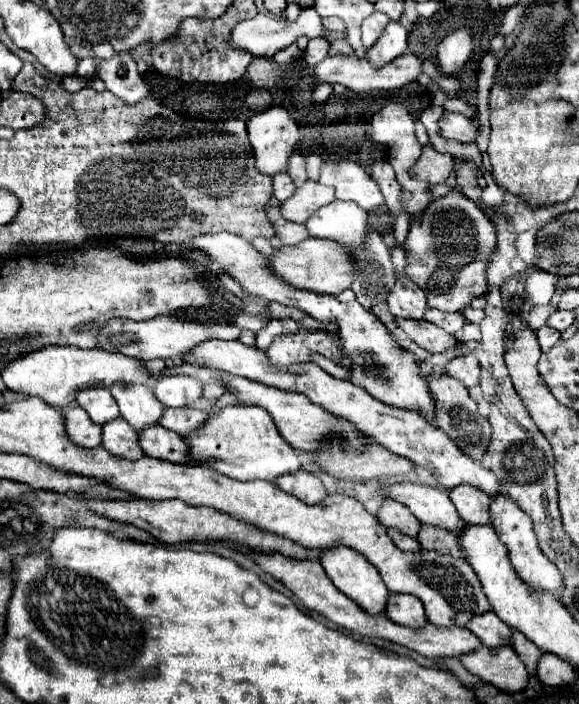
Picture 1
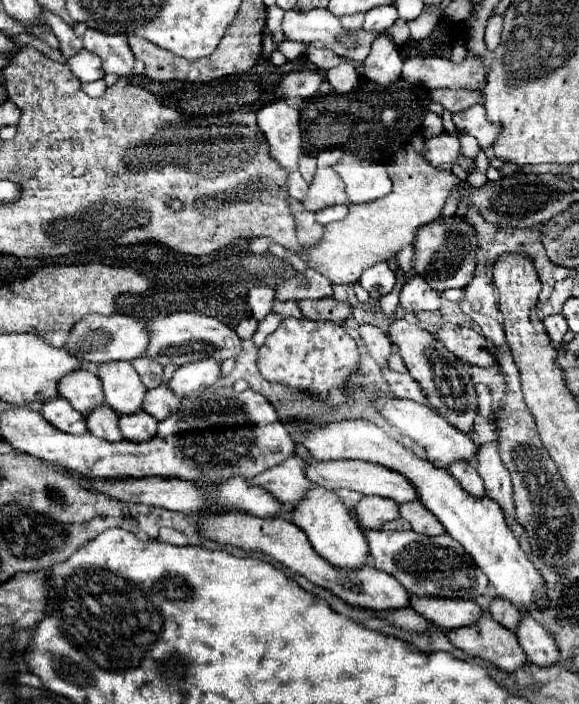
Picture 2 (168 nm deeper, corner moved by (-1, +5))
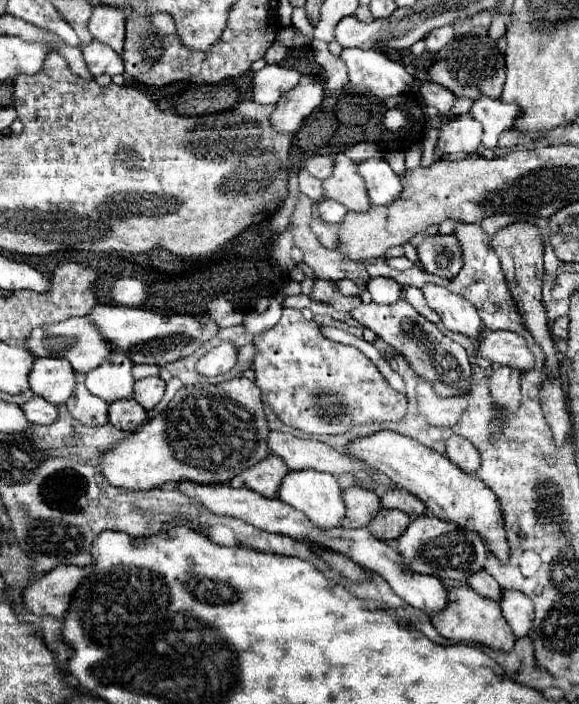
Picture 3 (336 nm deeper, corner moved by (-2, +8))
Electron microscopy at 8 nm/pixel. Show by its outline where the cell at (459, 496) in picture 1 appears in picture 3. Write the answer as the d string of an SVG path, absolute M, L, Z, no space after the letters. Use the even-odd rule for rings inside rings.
M452 435L446 441L446 457L466 473L474 473L480 467L480 455L476 447L460 435Z

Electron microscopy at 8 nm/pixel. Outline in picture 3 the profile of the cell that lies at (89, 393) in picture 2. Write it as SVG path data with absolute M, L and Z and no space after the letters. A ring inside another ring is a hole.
M40 357L34 361L28 383L34 395L44 397L52 405L64 405L74 391L76 375L70 371L70 363L58 357Z

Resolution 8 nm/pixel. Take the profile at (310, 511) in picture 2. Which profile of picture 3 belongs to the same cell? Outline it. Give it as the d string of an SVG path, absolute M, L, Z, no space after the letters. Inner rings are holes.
M288 471L286 477L282 479L278 487L278 499L288 503L290 507L302 511L310 521L314 521L320 529L330 529L330 527L342 527L342 517L344 517L344 503L342 503L342 493L340 485L334 475L326 475L320 471Z

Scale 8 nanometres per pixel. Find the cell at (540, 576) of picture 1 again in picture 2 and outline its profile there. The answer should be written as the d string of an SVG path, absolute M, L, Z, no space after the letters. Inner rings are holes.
M497 442L479 446L479 456L477 456L477 472L485 482L485 492L487 496L497 502L507 518L507 522L515 522L515 504L513 504L513 486L511 486L511 476L505 470L499 452L497 452Z

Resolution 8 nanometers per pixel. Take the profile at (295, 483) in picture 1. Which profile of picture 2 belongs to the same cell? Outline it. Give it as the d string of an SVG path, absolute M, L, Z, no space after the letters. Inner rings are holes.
M299 456L287 458L285 462L265 470L265 474L259 474L249 482L257 482L257 486L265 486L275 498L281 498L285 506L299 502L315 486L305 476L305 462Z

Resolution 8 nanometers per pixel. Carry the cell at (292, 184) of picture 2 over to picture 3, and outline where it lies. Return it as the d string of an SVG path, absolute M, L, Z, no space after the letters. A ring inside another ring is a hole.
M300 171L300 191L304 195L308 195L310 199L318 201L320 195L322 195L322 185L320 185L320 181L316 177L308 175L306 171Z

